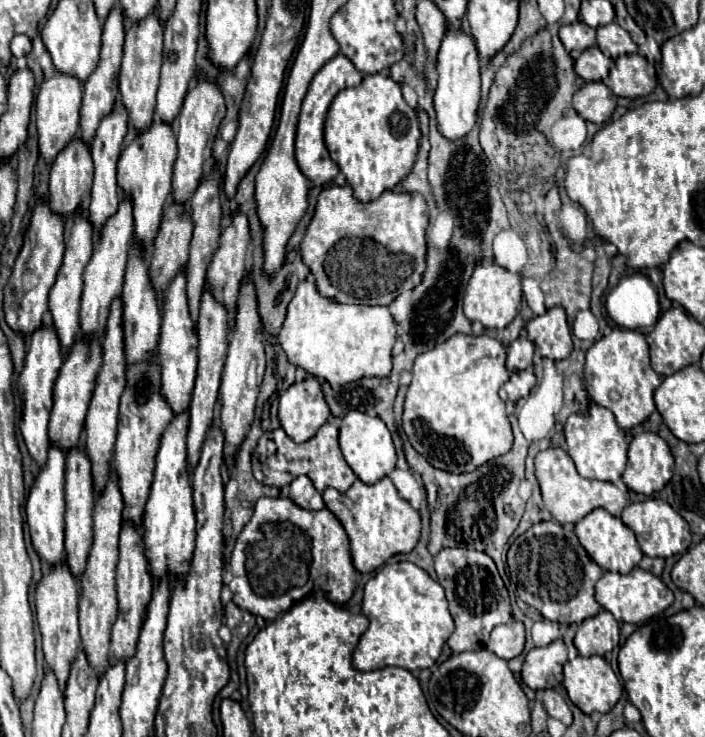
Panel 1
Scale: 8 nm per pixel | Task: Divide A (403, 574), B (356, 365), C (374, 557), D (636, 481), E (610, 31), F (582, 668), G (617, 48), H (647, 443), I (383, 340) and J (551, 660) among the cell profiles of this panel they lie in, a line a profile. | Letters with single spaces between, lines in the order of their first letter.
A
B I
C
D H
E G
F
J

